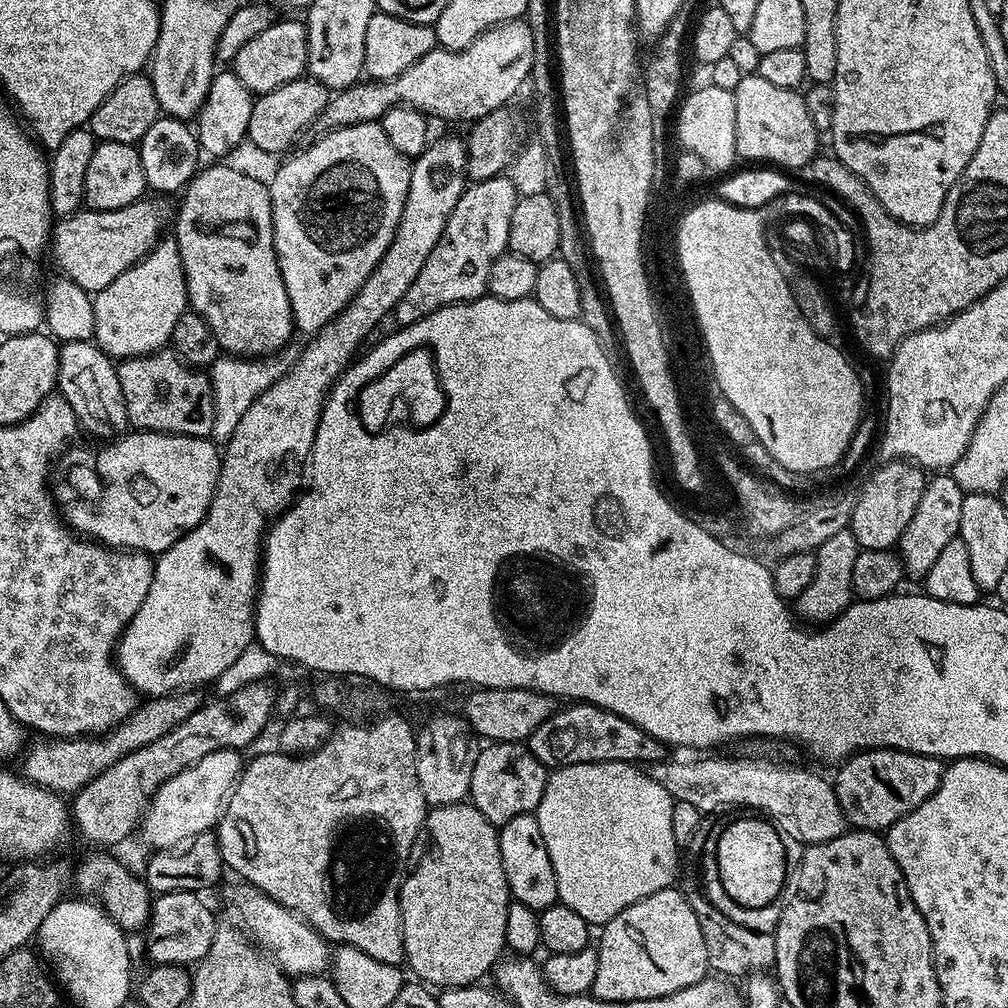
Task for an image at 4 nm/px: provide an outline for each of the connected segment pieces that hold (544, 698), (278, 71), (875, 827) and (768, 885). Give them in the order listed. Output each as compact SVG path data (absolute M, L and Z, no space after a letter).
M478 688L469 693L464 700L462 715L473 733L484 742L518 744L527 741L534 730L546 722L546 718L558 711L557 697L548 696L545 692L525 688Z
M277 19L262 34L250 38L242 50L230 61L230 70L253 94L278 90L278 86L286 86L286 82L294 82L305 75L308 67L308 30L303 19Z
M873 748L849 756L839 768L834 787L845 821L856 830L880 832L922 806L922 802L938 790L945 765L938 756L923 756L893 748Z
M756 814L741 816L744 817L726 825L720 836L715 837L718 874L726 894L735 904L742 908L766 908L781 899L784 879L790 876L788 852L784 849L786 840L771 820Z

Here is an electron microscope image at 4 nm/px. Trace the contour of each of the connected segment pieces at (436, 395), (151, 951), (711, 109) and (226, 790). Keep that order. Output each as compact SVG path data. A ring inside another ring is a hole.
M414 348L410 354L398 358L390 370L386 370L378 378L374 378L360 392L356 398L356 413L360 416L362 426L368 432L383 429L389 423L392 411L397 411L396 398L400 398L400 392L388 394L390 386L386 380L400 380L402 382L402 392L412 400L412 410L410 406L402 406L403 411L415 427L428 427L438 420L445 412L445 392L440 384L440 377L436 372L435 360L432 353L427 348Z
M161 892L153 899L152 915L148 917L146 925L146 933L148 932L148 956L152 964L182 964L185 966L195 966L200 963L202 958L206 958L206 954L210 951L210 945L214 943L214 934L218 927L216 916L200 901L201 897L195 892Z
M705 83L705 88L700 88L679 101L678 111L674 116L676 136L680 139L679 147L698 154L708 170L720 172L719 174L735 169L738 164L732 94L730 90L718 90L718 86Z
M219 748L206 758L202 758L194 766L174 774L174 778L167 780L164 785L152 796L152 802L144 810L143 817L138 825L139 835L144 835L144 840L152 850L171 850L185 842L194 839L198 834L207 832L217 827L220 813L232 791L240 779L242 771L241 753L230 748Z

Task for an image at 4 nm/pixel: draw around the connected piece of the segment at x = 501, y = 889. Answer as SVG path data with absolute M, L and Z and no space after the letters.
M471 802L447 804L441 808L432 808L426 817L426 840L428 853L420 860L420 865L403 877L400 885L400 913L402 914L402 934L404 935L404 958L407 967L412 967L413 977L419 978L425 985L437 984L437 989L467 988L470 984L483 981L483 976L497 967L498 961L506 952L506 910L510 903L510 893L506 882L506 870L502 866L500 853L500 833L497 825L492 824Z

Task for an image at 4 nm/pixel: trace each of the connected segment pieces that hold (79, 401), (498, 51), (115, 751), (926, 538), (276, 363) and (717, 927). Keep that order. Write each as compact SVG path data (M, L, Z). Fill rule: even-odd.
M70 340L61 343L59 350L58 392L70 402L70 410L74 410L79 427L92 436L108 436L104 438L129 431L126 402L122 398L113 357L107 356L92 340Z
M523 19L511 20L505 24L496 24L490 30L483 32L470 46L466 46L457 52L451 52L442 47L434 47L430 54L418 58L410 70L404 70L393 80L377 80L375 82L357 82L351 88L339 89L329 99L326 110L320 115L318 124L321 129L331 130L345 128L351 124L367 124L379 121L386 110L390 110L396 104L409 104L429 118L437 116L440 120L468 120L475 122L490 114L494 110L505 107L516 96L516 91L523 84L529 83L531 66L534 62L534 37L530 26Z
M181 690L175 694L145 699L121 724L114 725L109 732L102 732L98 736L37 739L40 741L23 753L22 775L32 784L52 792L75 794L126 754L170 734L174 726L186 722L186 718L190 718L190 714L194 714L205 703L206 696L202 693L200 690Z
M951 474L933 476L936 477L933 480L931 477L925 483L922 498L918 502L918 510L914 510L914 518L910 518L910 526L906 526L898 545L900 563L903 564L905 573L909 577L913 576L916 582L923 581L930 566L934 566L938 553L960 535L962 502L966 494Z
M231 354L217 356L211 368L207 369L214 394L214 426L211 439L220 446L227 444L228 439L234 434L234 430L238 430L238 422L242 422L242 414L246 414L246 410L250 410L252 403L274 382L278 382L278 378L282 378L289 367L289 357L284 357L284 354L259 358Z
M695 863L688 864L679 869L678 887L680 893L690 902L690 910L698 914L698 926L702 926L702 938L706 942L706 958L708 959L709 969L716 974L728 974L724 972L744 972L743 974L752 974L757 970L768 970L776 963L776 937L773 934L758 934L754 930L746 930L746 926L738 926L738 922L730 922L722 910L718 910L709 902L704 893L702 883L702 872Z

